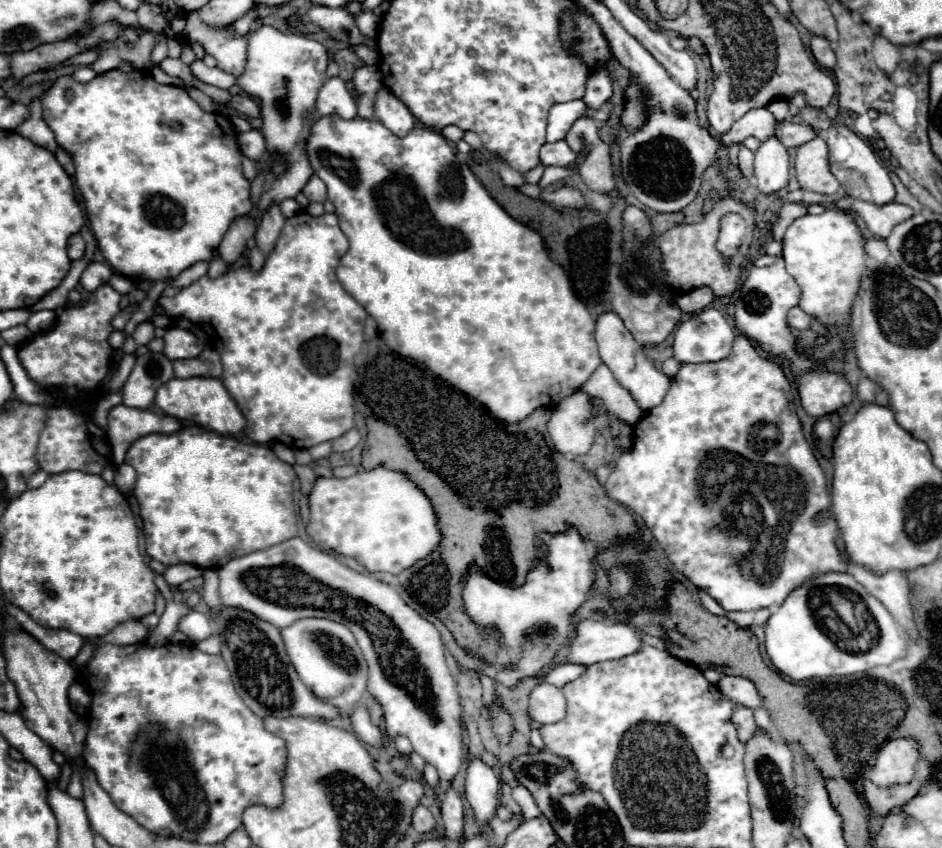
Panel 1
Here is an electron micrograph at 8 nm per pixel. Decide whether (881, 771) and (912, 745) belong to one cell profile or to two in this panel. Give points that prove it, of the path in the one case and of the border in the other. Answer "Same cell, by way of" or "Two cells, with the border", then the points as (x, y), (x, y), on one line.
Same cell, by way of (899, 762)

